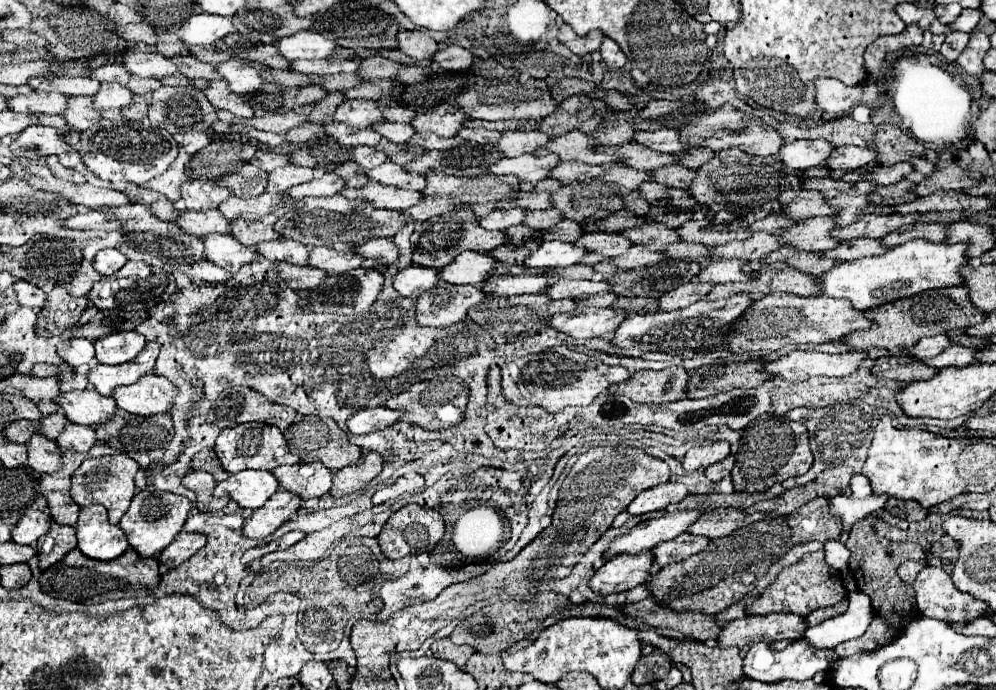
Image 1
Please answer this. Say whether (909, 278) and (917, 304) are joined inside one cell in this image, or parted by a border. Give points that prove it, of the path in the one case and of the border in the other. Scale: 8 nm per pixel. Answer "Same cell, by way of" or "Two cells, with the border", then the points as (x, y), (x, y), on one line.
Two cells, with the border (877, 307), (884, 305), (884, 303), (892, 303), (892, 301), (904, 299), (904, 297), (912, 297), (912, 295), (917, 295), (924, 291), (953, 287)

